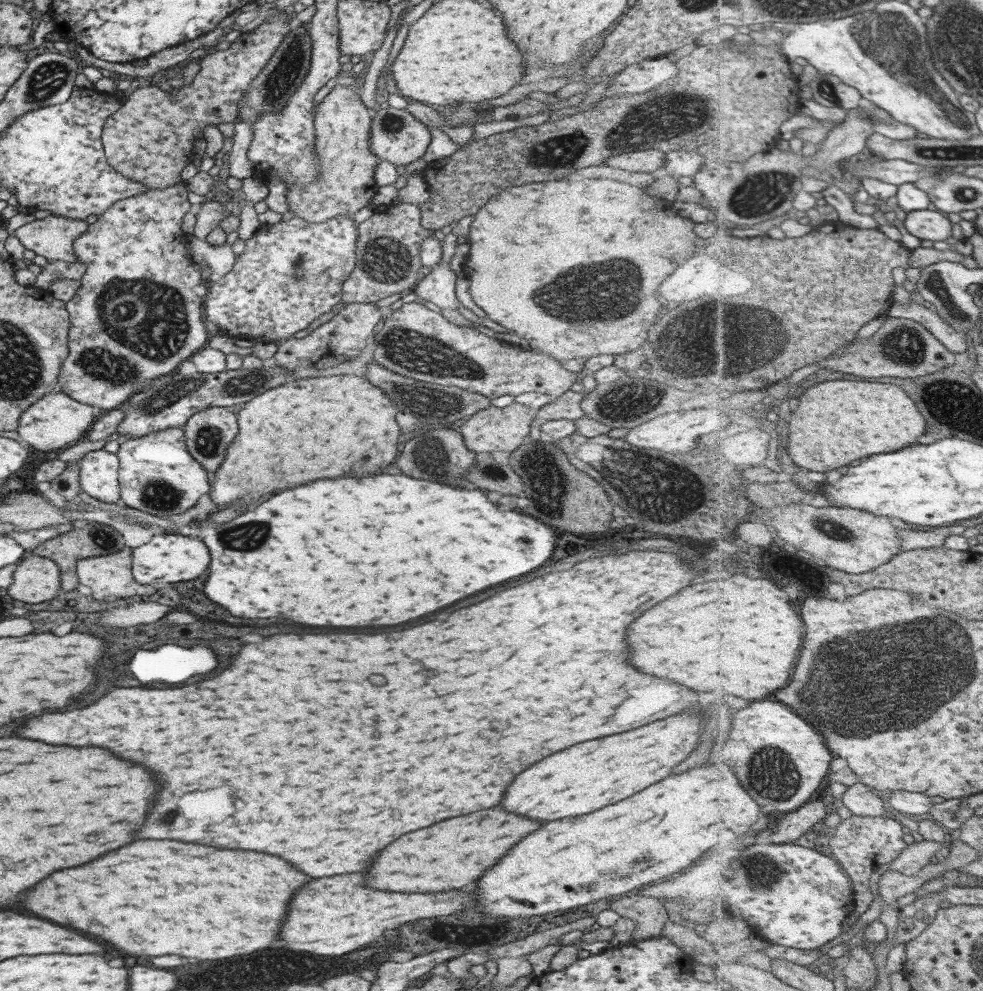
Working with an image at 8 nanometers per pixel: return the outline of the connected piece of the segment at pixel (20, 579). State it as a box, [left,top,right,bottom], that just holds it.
[7,554,60,604]

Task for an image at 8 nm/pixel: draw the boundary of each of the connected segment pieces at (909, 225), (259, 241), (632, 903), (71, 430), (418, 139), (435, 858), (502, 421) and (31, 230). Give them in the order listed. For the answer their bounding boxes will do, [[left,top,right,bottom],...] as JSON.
[[905,211,953,242],[202,215,357,343],[609,894,668,941],[16,389,96,452],[369,107,430,166],[367,806,541,892],[457,401,535,455],[13,215,88,262]]

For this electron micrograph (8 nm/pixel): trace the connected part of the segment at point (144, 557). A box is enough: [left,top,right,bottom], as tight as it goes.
[130,534,209,584]

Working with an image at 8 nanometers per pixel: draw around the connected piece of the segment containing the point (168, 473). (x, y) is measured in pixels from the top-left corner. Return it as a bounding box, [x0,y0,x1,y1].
[116,427,209,519]

